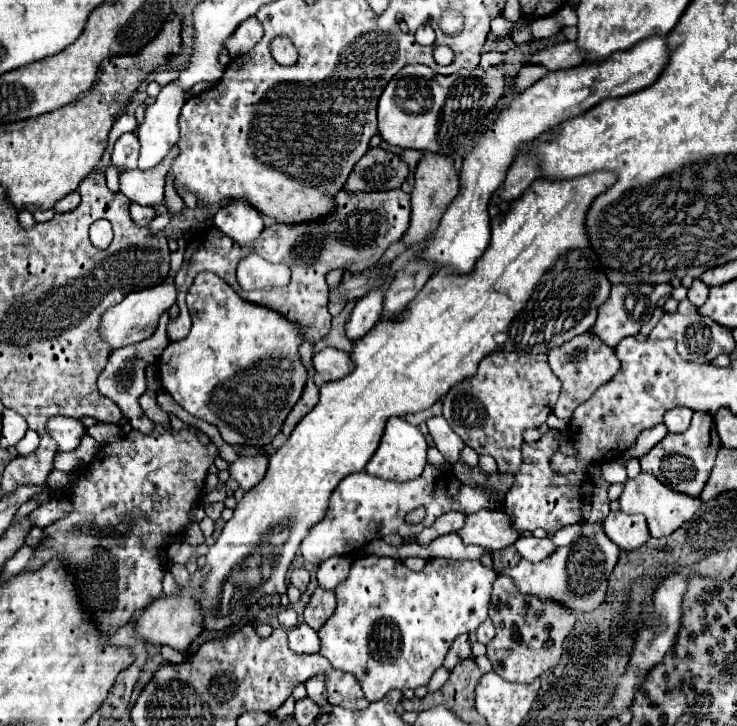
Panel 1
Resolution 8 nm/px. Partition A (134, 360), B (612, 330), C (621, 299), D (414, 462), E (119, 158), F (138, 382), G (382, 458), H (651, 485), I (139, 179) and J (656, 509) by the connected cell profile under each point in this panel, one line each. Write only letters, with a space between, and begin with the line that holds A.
A F
B C
D G
E
H J
I

